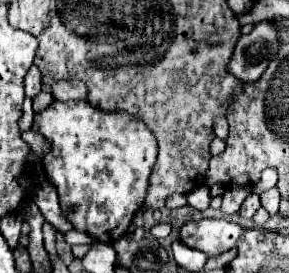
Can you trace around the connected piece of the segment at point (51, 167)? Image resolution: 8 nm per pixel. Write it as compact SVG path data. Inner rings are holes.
M53 101L45 111L35 115L33 129L53 143L51 153L43 157L43 167L49 181L59 191L61 209L71 205L77 207L67 219L75 225L75 229L89 233L101 243L121 239L127 233L135 213L143 207L145 189L149 187L149 173L157 161L157 141L149 129L145 129L145 123L125 113L101 113L101 109L93 109L87 101Z

